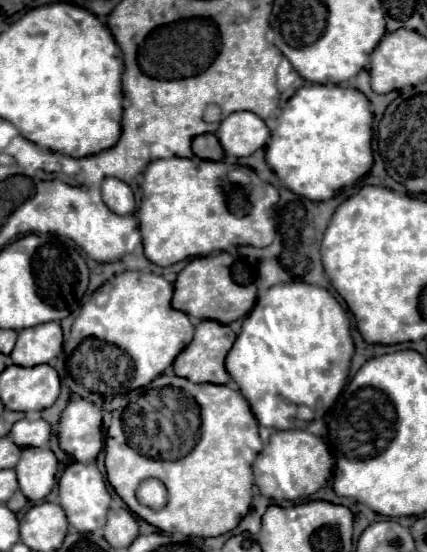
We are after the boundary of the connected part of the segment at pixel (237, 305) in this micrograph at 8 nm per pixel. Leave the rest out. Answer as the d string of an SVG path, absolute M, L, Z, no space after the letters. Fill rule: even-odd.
M228 252L194 258L188 262L188 266L178 274L174 282L174 298L172 308L186 312L190 316L196 316L200 320L216 320L220 324L230 324L242 316L246 316L254 302L256 302L256 286L238 286L232 280L230 266L234 264L234 256ZM214 280L222 280L222 286L214 284Z

